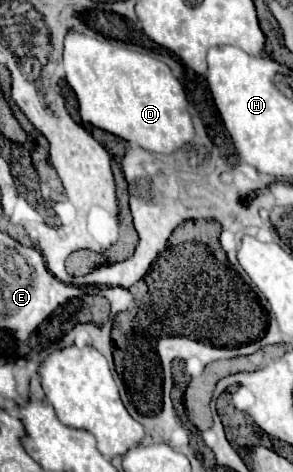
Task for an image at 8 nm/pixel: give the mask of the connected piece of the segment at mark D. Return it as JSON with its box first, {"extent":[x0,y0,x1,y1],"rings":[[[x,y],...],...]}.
{"extent":[57,32,195,154],"rings":[[[69,32],[57,74],[65,81],[67,78],[67,84],[73,88],[83,122],[111,132],[121,140],[135,142],[147,152],[173,154],[195,136],[185,90],[161,60]]]}

